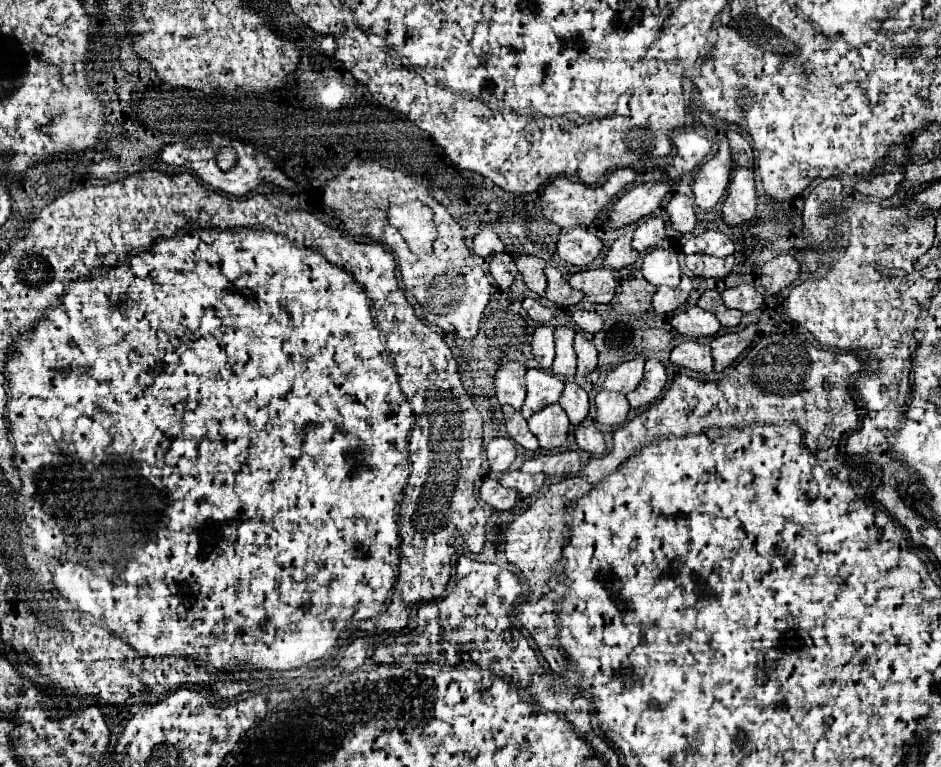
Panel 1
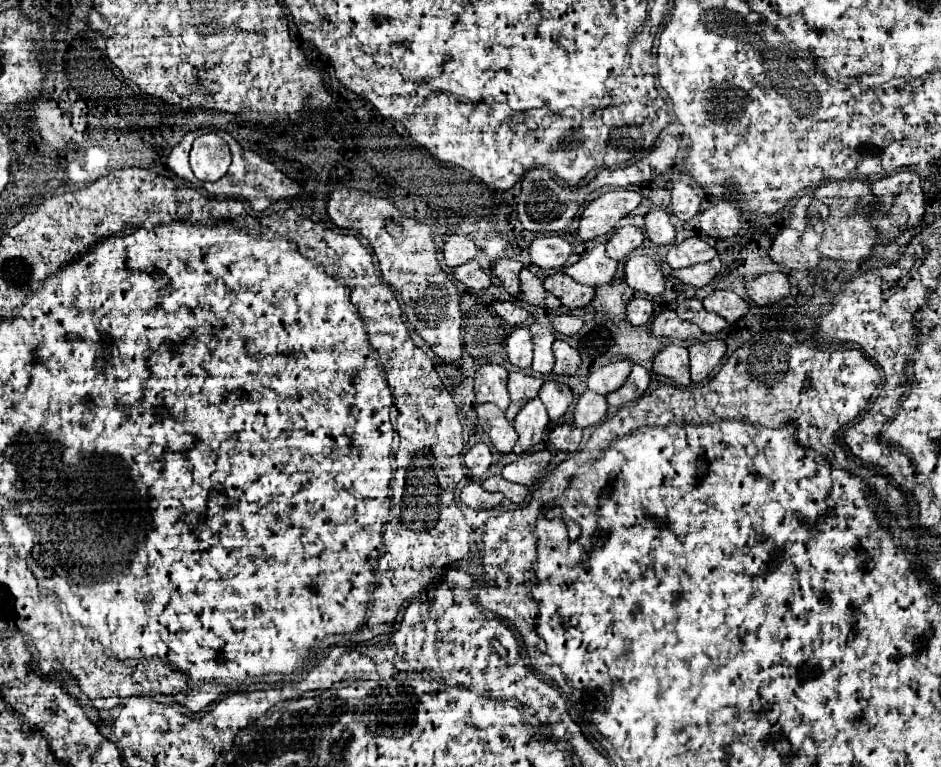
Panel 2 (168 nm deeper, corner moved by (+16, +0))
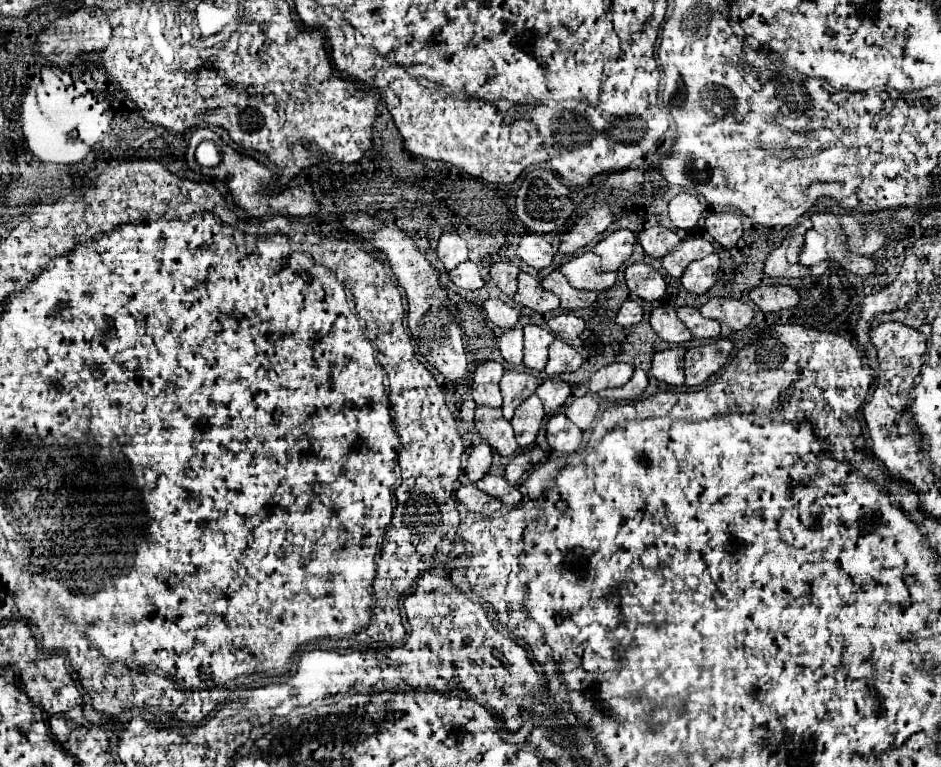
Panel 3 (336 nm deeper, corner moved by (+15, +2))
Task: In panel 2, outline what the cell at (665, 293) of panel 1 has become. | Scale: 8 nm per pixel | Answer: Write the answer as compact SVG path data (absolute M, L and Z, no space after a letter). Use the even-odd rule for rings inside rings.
M634 297L628 305L626 305L626 319L632 325L646 325L652 317L652 301L644 299L644 297Z

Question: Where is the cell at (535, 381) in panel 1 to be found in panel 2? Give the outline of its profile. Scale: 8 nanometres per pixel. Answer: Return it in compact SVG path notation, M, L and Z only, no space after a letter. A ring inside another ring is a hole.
M512 371L508 377L508 393L510 393L510 407L506 409L506 419L514 421L516 413L538 395L544 379L528 375L524 371Z

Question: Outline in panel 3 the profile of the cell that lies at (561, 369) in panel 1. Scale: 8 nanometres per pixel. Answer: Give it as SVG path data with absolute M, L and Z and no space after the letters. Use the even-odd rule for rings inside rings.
M527 325L525 327L525 357L523 357L525 367L543 371L547 363L547 347L551 345L553 339L555 335L551 331L539 325Z

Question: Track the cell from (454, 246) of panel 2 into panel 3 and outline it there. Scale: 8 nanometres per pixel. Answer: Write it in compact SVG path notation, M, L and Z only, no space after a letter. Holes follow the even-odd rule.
M445 233L441 235L439 239L439 245L437 245L437 255L439 259L443 261L443 265L447 267L447 271L455 269L459 263L467 261L467 255L469 255L469 247L465 243L465 239L457 233Z

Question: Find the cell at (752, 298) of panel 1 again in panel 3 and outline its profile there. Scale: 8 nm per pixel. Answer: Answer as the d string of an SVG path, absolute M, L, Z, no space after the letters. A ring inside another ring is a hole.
M715 297L715 299L709 299L699 311L703 317L711 317L721 323L723 337L727 337L733 331L745 329L753 319L751 305L745 301L739 301L739 299Z

